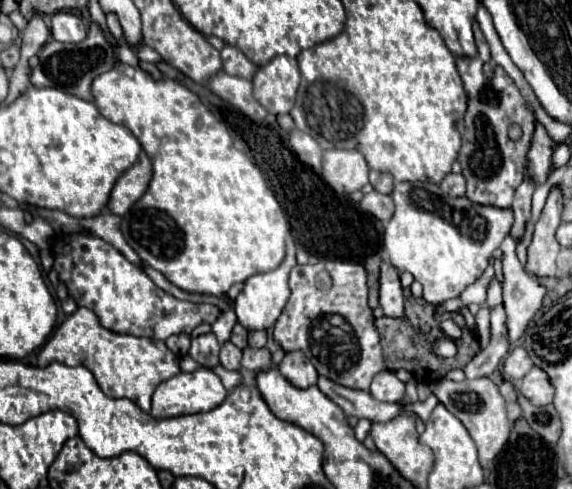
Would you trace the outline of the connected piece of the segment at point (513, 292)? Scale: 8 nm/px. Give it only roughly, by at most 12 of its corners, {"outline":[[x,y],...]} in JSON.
{"outline":[[512,236],[500,246],[506,328],[524,334],[546,290],[524,272]]}

